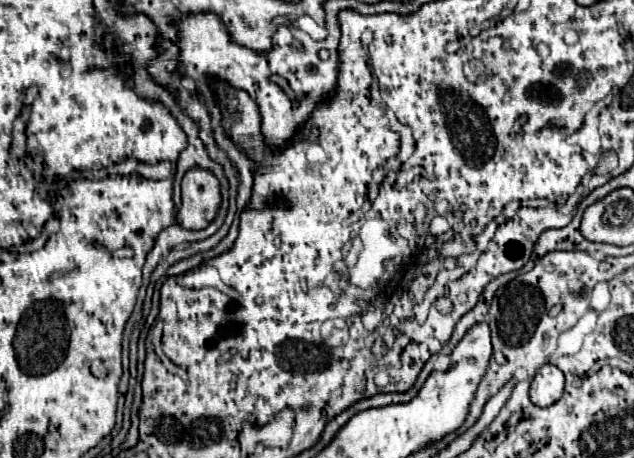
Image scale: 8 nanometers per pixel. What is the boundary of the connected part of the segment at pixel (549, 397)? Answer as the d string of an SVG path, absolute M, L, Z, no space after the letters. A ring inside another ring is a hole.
M546 363L536 371L532 379L530 399L538 407L548 407L556 403L556 399L560 399L562 391L564 391L564 373L558 367Z

